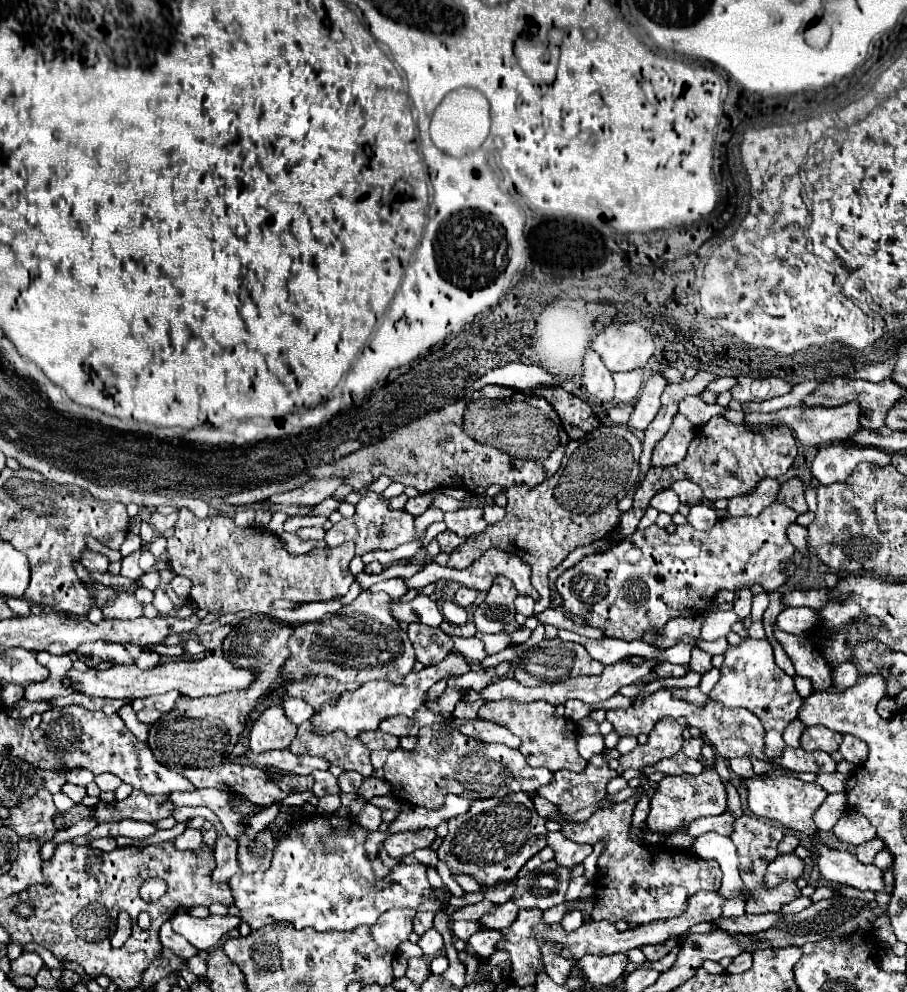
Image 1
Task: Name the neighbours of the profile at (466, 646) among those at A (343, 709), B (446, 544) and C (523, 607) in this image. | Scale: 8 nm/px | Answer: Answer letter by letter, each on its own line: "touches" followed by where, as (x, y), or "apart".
A: touches (462, 655)
B: apart
C: apart

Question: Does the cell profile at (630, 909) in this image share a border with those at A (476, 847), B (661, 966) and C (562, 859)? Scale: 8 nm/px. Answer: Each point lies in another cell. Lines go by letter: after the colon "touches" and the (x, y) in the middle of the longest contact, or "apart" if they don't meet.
A: touches (537, 811)
B: apart
C: touches (574, 841)

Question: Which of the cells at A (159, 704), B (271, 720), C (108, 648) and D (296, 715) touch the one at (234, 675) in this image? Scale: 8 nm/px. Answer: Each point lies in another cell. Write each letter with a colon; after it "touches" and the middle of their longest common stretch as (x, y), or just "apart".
A: touches (171, 690)
B: apart
C: touches (122, 664)
D: apart

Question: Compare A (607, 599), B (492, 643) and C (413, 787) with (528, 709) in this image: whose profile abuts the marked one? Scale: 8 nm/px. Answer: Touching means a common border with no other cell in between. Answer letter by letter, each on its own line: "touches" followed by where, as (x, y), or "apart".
A: apart
B: apart
C: touches (531, 765)

